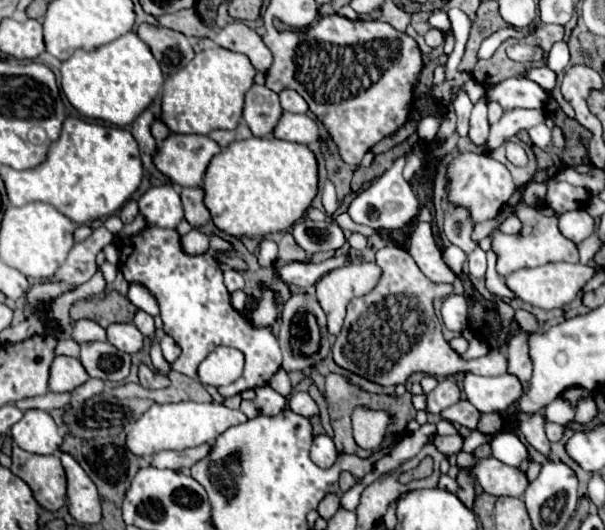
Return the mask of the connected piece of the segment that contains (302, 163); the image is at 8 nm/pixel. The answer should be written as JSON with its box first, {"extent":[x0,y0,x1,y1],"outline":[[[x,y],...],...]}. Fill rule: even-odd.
{"extent":[203,139,317,237],"outline":[[[245,139],[229,143],[227,149],[217,153],[203,179],[205,207],[209,207],[215,227],[233,237],[267,237],[275,231],[287,231],[297,219],[305,215],[313,197],[317,195],[317,161],[315,155],[299,143],[281,139]]]}

